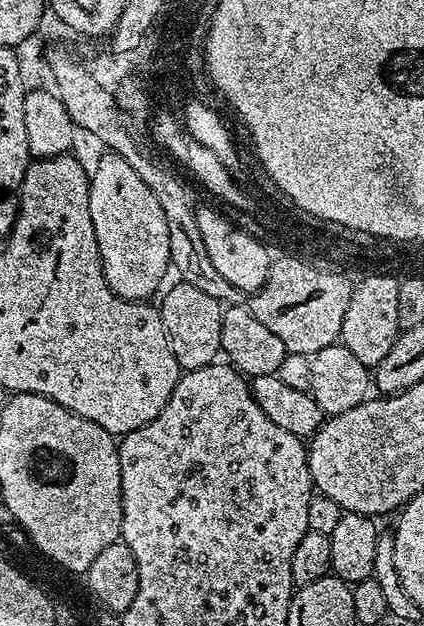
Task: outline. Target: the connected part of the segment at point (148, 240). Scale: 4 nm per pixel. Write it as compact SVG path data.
M105 151L104 157L93 167L88 182L88 197L90 198L90 218L94 222L94 238L98 238L98 254L102 258L102 274L123 300L151 301L156 291L161 291L160 283L164 275L170 272L170 230L166 230L166 214L162 214L162 206L158 206L158 198L150 194L150 186L138 178L138 174L130 167L126 158L117 152Z

